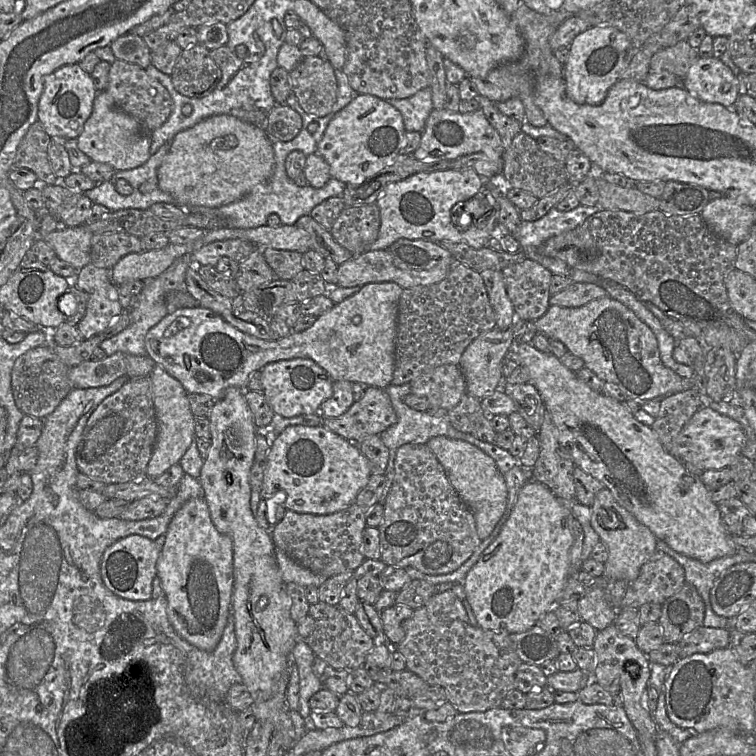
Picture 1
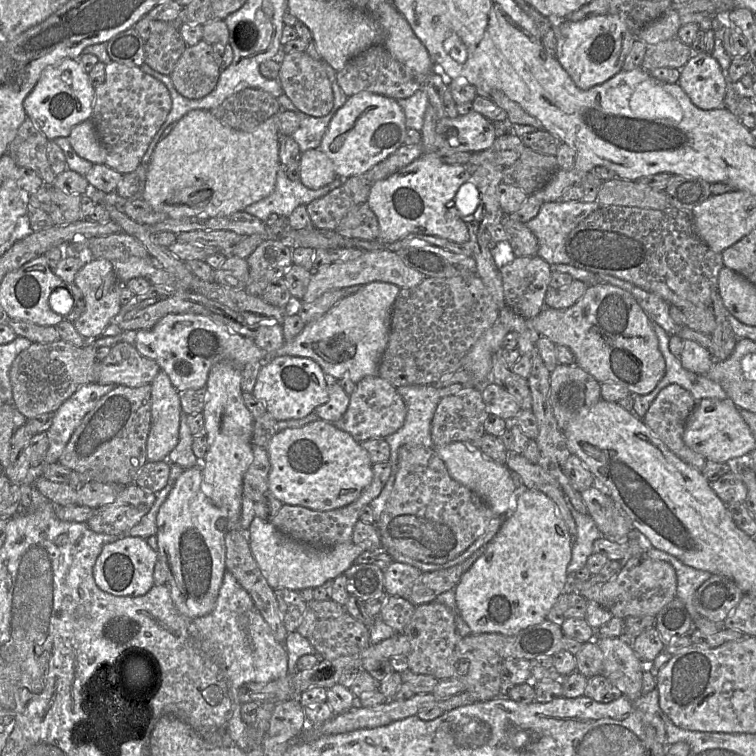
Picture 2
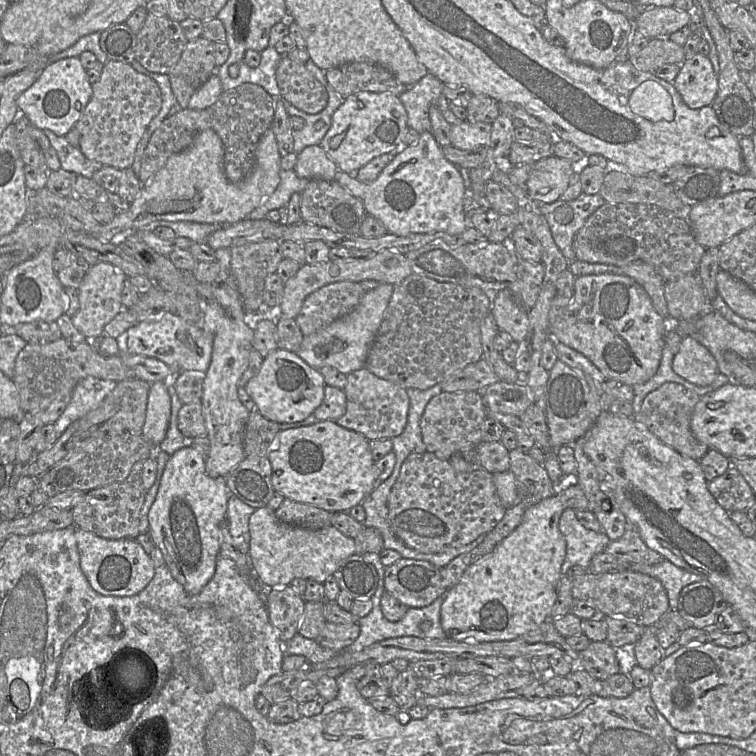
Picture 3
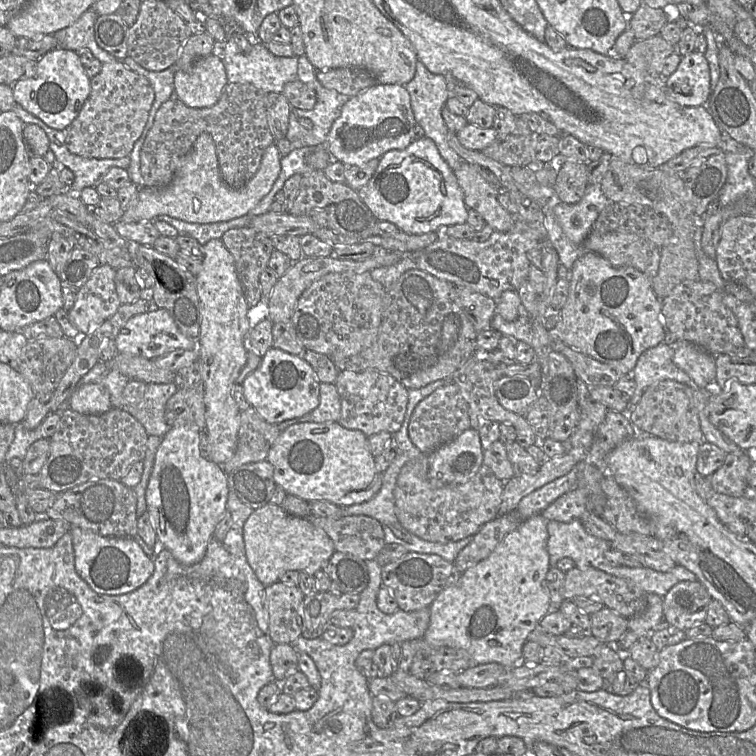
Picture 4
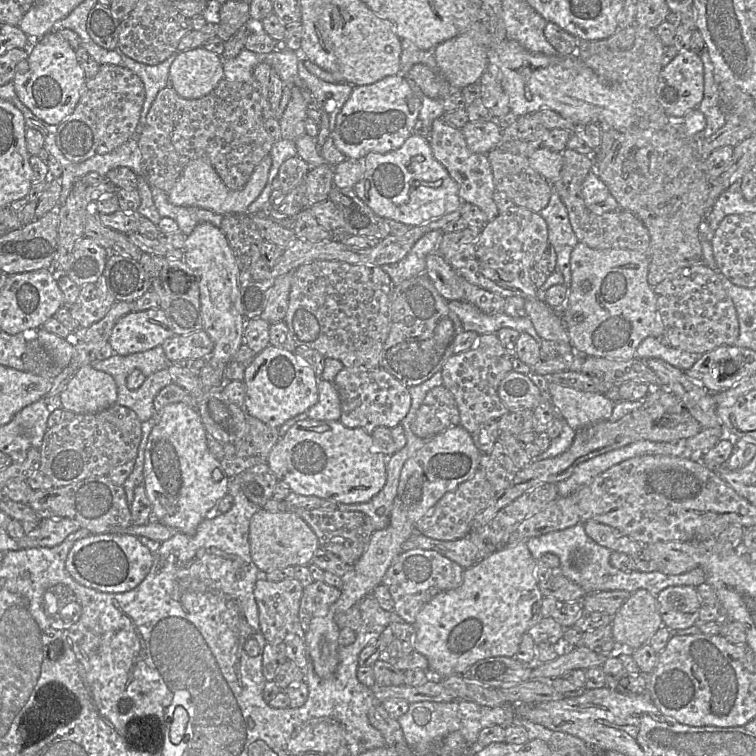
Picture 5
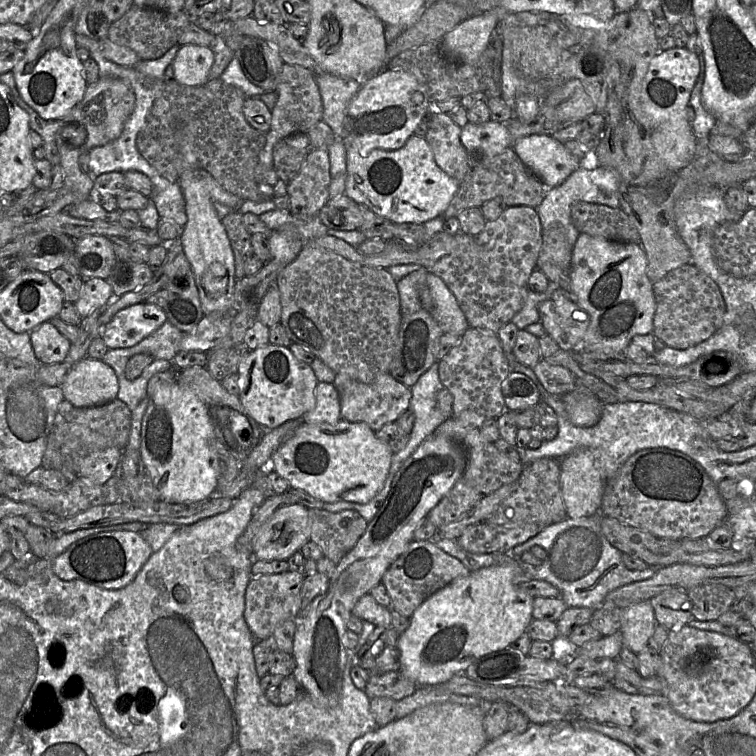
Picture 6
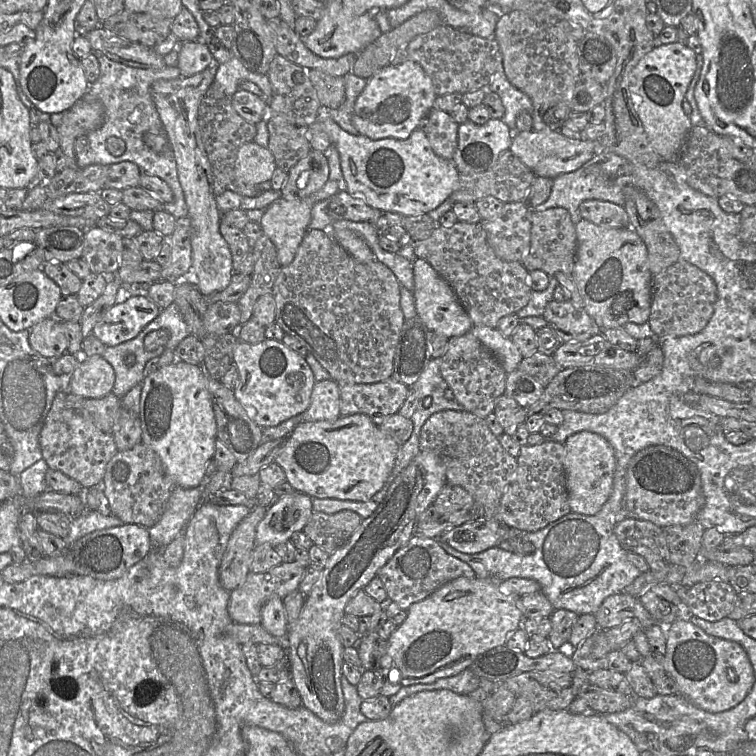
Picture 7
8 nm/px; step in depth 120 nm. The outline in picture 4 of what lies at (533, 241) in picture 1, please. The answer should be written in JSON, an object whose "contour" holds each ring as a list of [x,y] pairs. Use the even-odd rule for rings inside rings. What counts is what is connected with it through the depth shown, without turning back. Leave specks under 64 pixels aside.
{"contour":[[[588,184],[582,199],[576,204],[563,203],[552,197],[542,207],[547,238],[557,252],[560,264],[568,271],[571,271],[574,262],[586,251],[582,245],[584,240],[601,211],[611,202],[602,192],[601,184]]]}

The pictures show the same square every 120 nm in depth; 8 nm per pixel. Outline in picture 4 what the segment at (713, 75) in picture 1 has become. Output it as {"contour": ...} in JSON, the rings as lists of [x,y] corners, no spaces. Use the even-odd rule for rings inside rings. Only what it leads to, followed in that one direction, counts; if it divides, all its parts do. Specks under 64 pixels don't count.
{"contour":[[[693,51],[682,56],[679,65],[665,81],[667,97],[687,107],[701,106],[710,100],[710,67],[703,54]]]}

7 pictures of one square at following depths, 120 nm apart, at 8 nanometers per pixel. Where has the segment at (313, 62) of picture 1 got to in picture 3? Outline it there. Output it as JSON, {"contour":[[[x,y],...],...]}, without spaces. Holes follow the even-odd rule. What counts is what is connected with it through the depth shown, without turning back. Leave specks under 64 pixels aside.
{"contour":[[[283,56],[277,68],[276,80],[283,101],[307,114],[318,114],[328,104],[326,88],[303,63]]]}

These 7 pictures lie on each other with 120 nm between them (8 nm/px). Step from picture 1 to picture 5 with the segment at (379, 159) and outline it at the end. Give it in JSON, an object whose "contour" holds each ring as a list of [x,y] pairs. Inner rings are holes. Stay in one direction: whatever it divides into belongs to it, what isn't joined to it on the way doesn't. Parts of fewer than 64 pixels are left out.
{"contour":[[[399,74],[373,84],[355,86],[337,117],[332,138],[348,160],[361,160],[369,153],[386,154],[400,148],[413,135],[421,106],[421,99],[408,80]]]}

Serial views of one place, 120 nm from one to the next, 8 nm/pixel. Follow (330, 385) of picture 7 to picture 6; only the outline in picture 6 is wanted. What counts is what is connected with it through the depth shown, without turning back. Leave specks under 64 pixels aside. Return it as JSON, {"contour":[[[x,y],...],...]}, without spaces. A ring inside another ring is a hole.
{"contour":[[[318,382],[315,389],[316,405],[302,416],[308,424],[337,423],[340,421],[340,397],[332,383]]]}

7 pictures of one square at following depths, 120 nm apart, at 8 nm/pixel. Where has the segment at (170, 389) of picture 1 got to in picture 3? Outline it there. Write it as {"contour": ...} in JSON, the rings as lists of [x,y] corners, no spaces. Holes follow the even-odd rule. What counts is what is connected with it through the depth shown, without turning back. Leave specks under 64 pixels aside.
{"contour":[[[164,381],[151,384],[142,436],[153,446],[166,437],[171,415],[171,398]]]}

